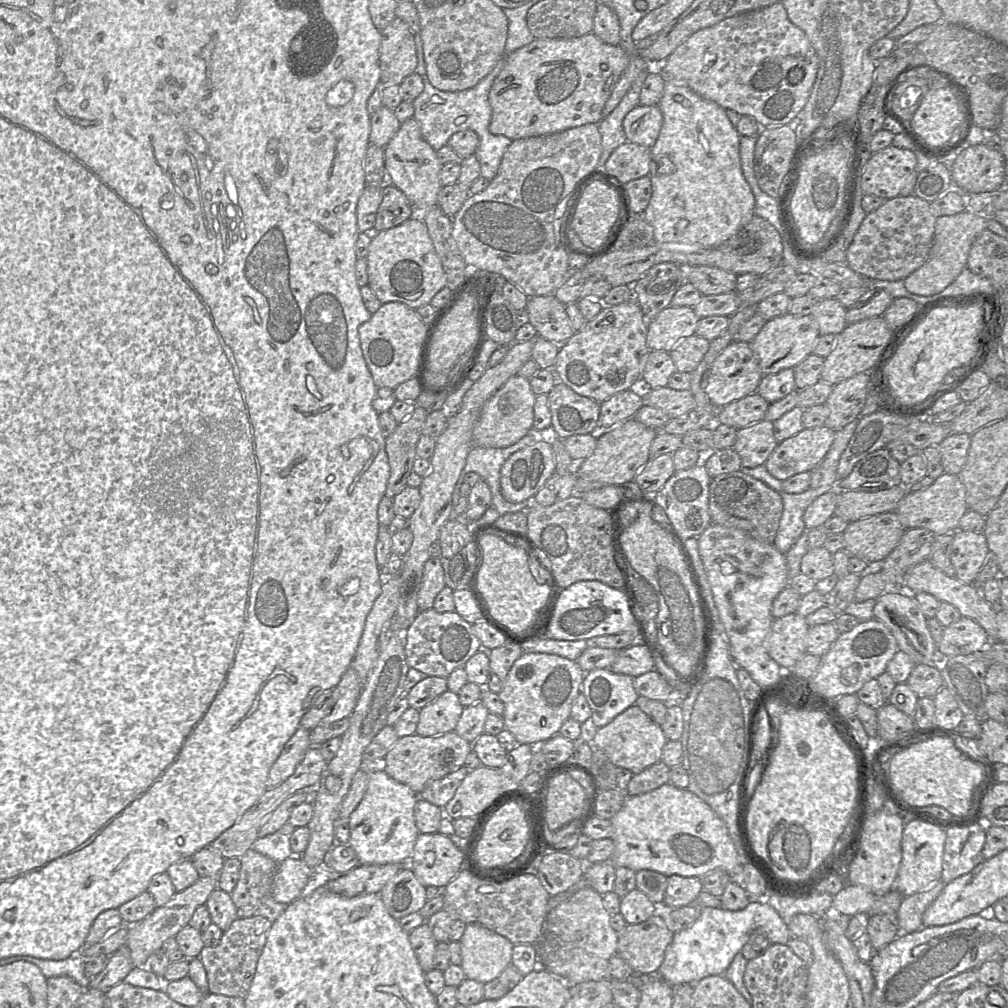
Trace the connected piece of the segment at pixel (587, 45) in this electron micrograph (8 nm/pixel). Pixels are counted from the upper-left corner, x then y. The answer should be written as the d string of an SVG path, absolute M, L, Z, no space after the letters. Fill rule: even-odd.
M593 33L575 38L535 39L511 53L495 78L488 95L491 106L489 131L513 141L599 123L604 105L628 63L629 57L619 45L608 45Z

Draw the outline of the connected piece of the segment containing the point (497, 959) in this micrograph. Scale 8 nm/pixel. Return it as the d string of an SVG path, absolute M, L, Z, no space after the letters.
M467 924L459 943L460 967L468 979L485 984L511 964L514 944L481 924Z

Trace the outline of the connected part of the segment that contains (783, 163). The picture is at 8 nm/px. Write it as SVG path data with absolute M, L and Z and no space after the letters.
M788 125L762 127L754 149L754 174L760 189L772 198L779 196L799 151L799 140Z

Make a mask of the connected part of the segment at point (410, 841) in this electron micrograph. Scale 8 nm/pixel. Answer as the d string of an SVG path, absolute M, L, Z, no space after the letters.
M380 766L369 769L367 790L348 818L350 828L348 844L356 852L360 865L390 863L409 865L419 835L414 817L419 794L391 778Z

